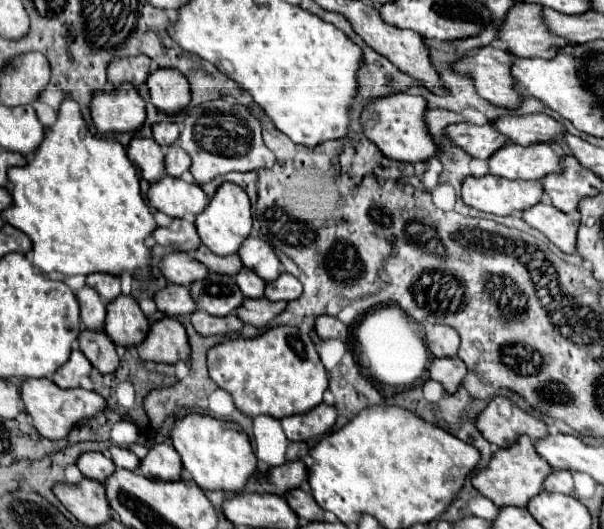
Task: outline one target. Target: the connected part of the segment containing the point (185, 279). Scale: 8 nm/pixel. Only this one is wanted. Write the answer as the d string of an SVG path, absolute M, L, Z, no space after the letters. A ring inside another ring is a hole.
M173 251L165 255L159 263L159 269L167 283L177 283L189 287L193 281L199 281L201 277L207 277L205 265L201 265L197 259L193 259L189 253Z

